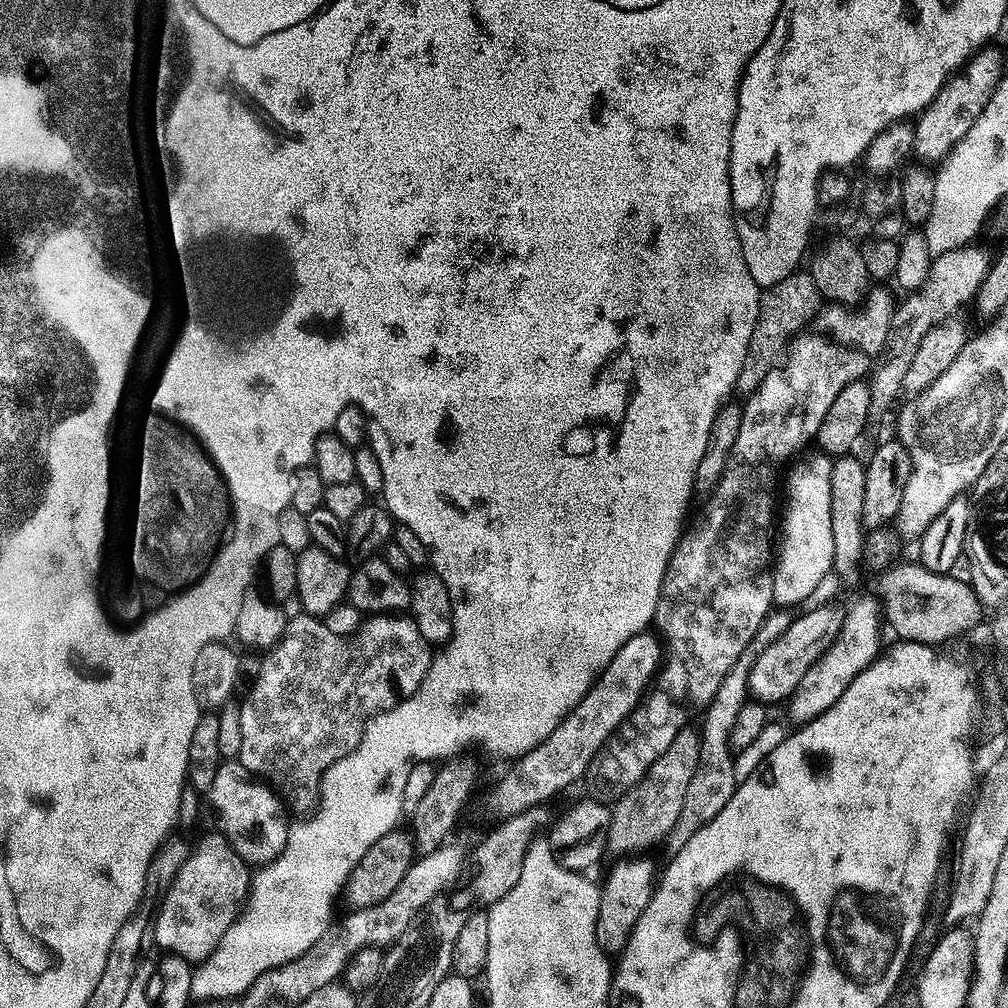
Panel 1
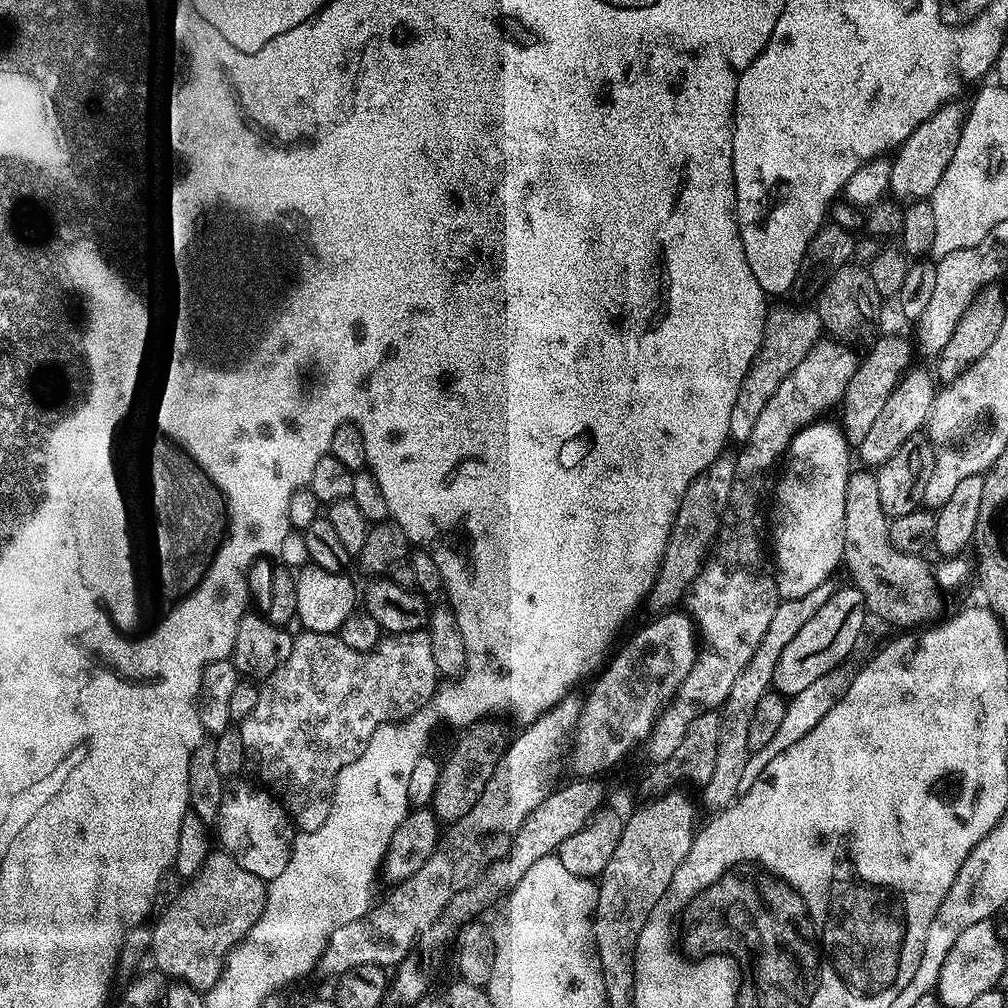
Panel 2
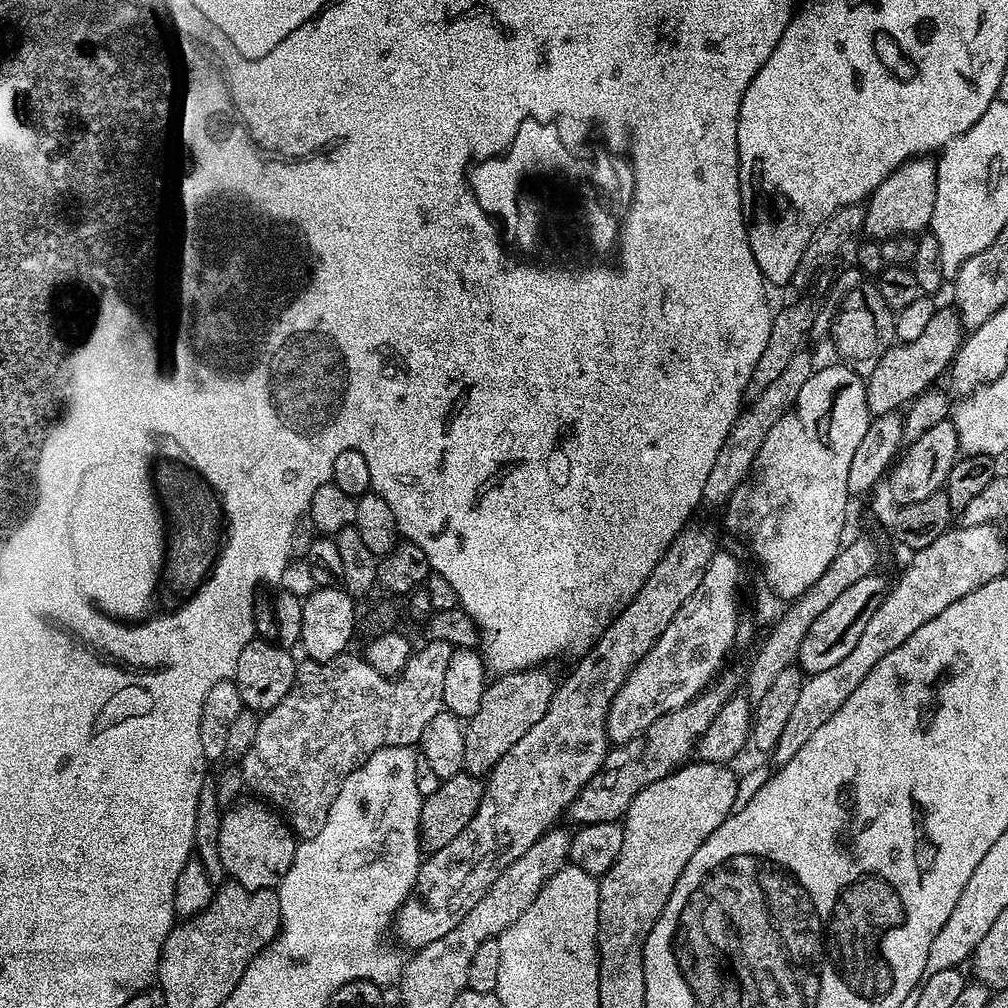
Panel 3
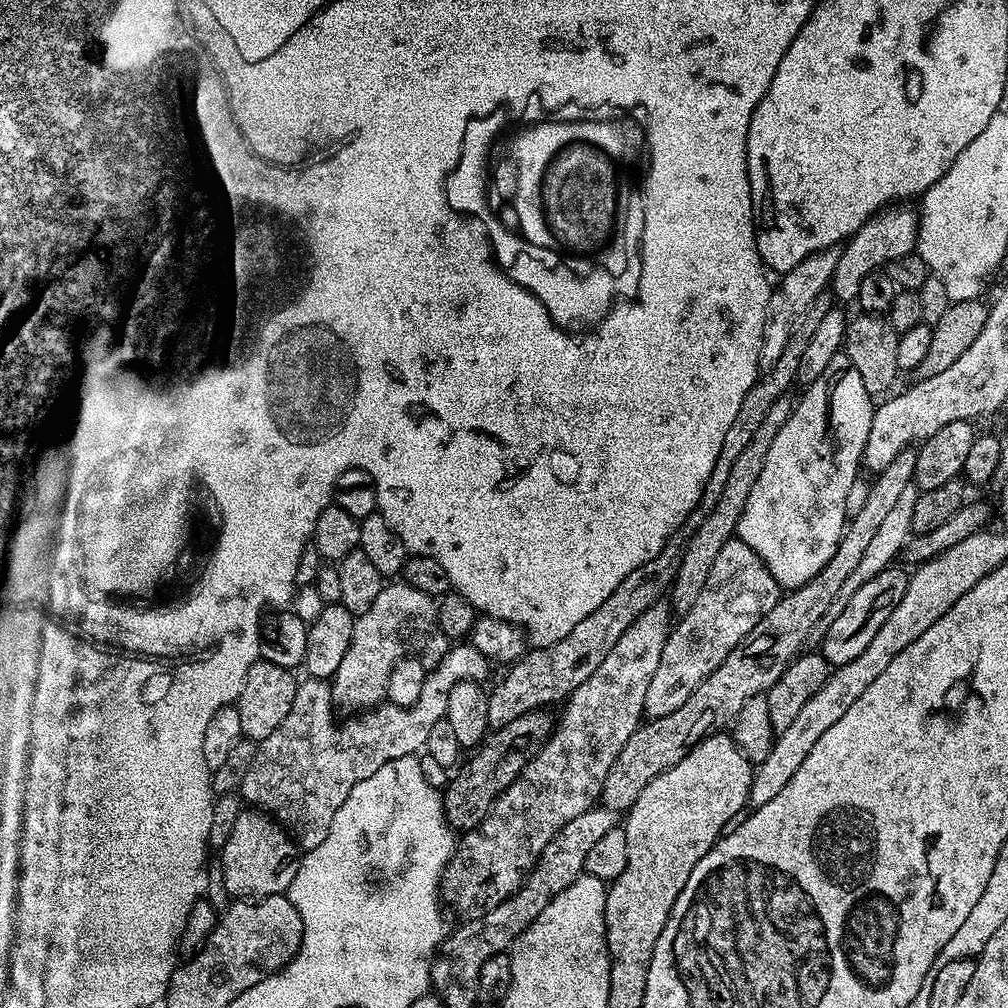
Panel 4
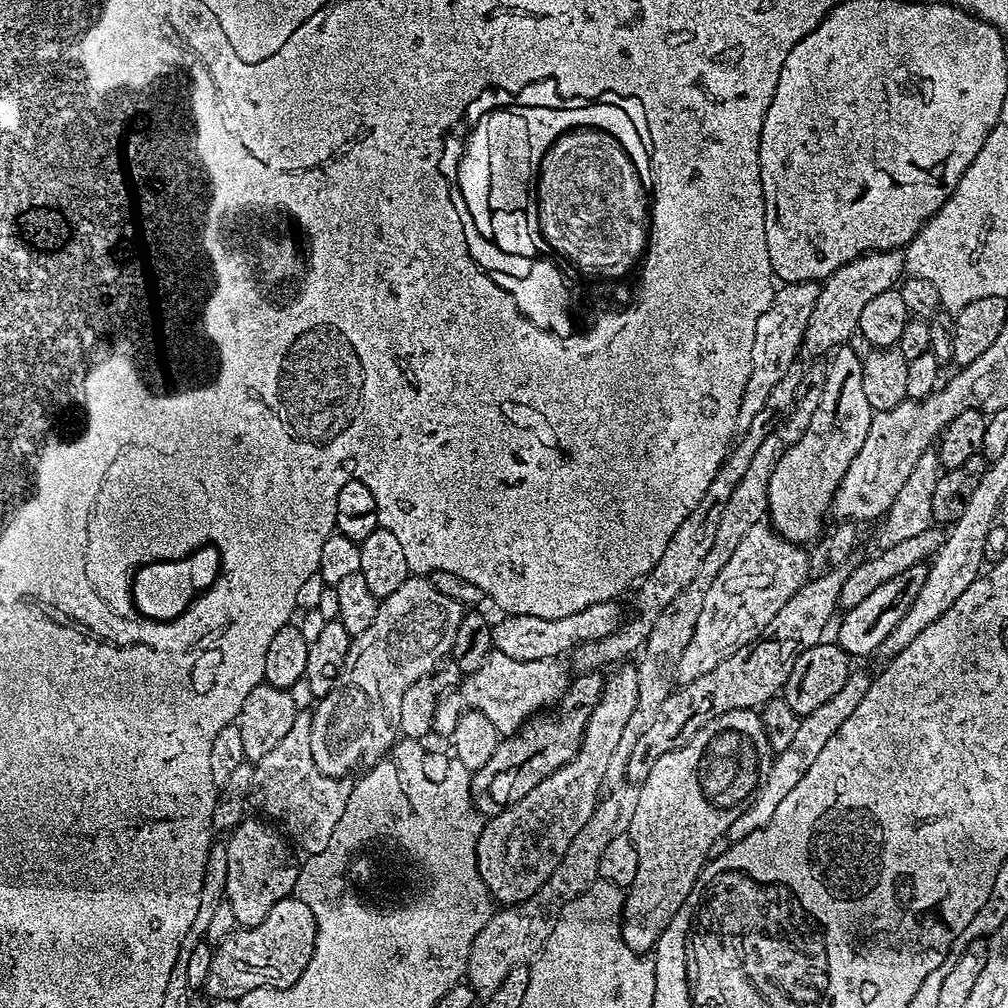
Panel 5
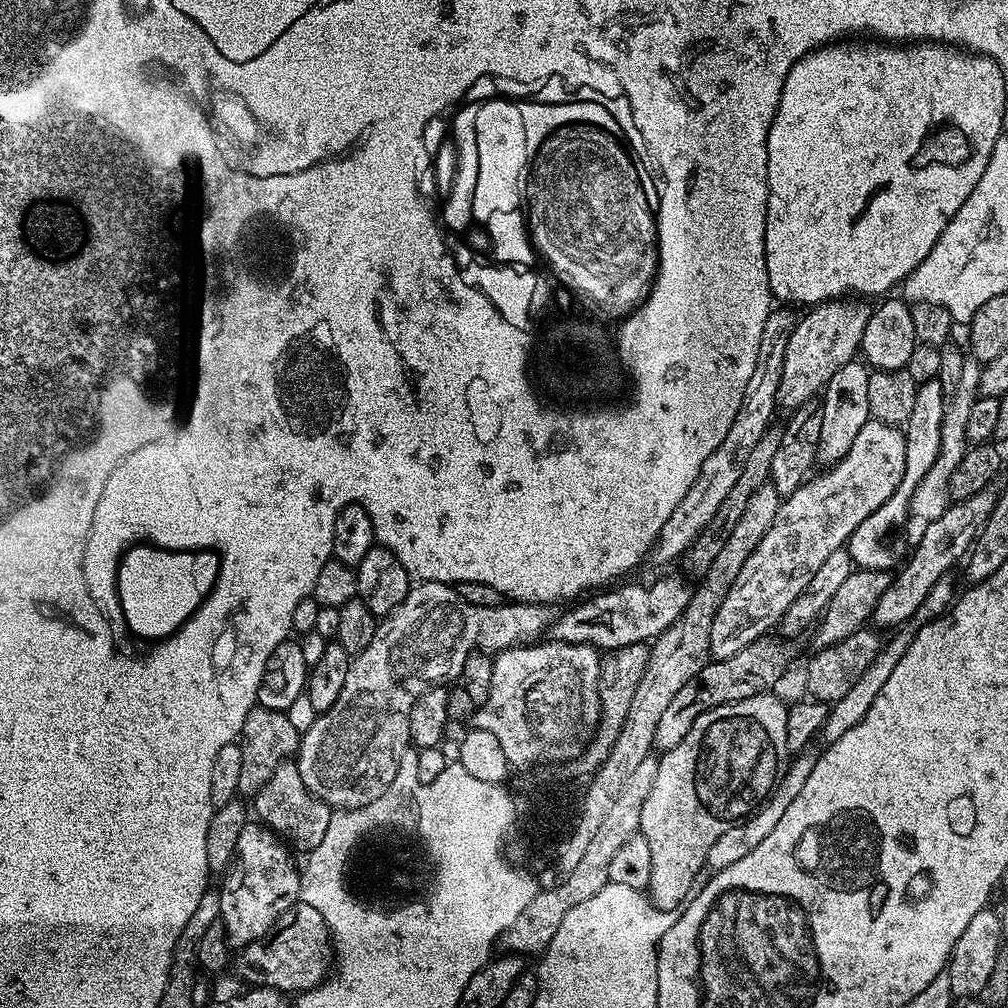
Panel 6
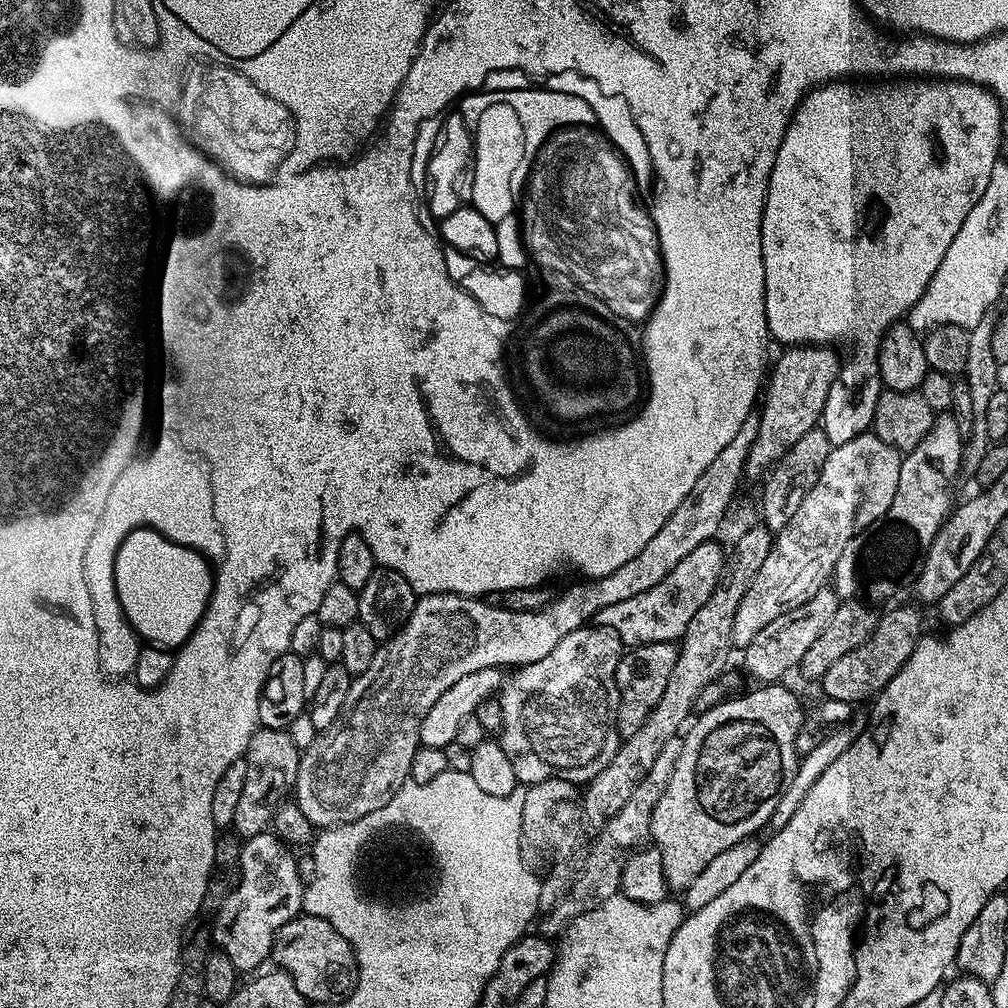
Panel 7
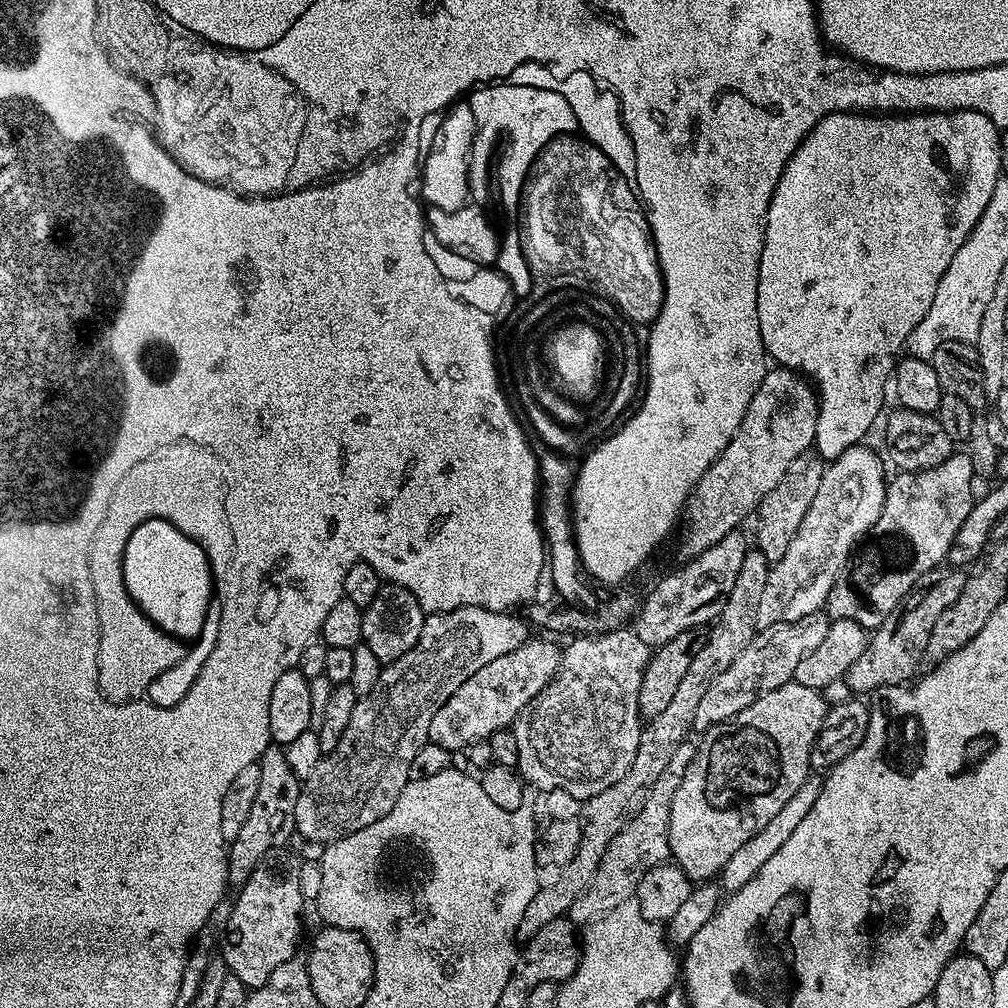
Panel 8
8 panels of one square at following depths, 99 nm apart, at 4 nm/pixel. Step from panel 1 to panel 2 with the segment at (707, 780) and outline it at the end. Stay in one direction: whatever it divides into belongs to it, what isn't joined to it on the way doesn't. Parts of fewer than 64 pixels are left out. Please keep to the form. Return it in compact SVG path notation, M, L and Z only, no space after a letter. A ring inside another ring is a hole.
M832 580L822 582L820 586L814 586L814 590L809 590L802 594L802 598L790 598L780 600L774 610L774 618L770 618L770 626L766 626L766 634L762 634L762 642L754 650L754 658L746 662L742 674L738 674L734 686L730 686L728 701L722 709L722 730L718 734L718 762L714 762L714 774L710 774L708 783L703 785L702 792L712 810L719 810L728 807L738 796L738 782L745 771L746 762L749 758L748 739L750 738L750 718L754 710L758 707L758 701L762 699L762 694L770 690L772 679L774 678L774 666L778 666L778 658L782 658L782 650L786 650L786 645L826 606L826 602L836 593L837 585Z

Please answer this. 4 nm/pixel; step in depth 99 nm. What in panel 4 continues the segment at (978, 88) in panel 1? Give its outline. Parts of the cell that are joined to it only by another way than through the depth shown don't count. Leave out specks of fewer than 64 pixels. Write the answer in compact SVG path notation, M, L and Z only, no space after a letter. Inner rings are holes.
M897 202L871 216L870 219L840 248L838 266L834 266L830 291L837 301L855 301L866 275L883 269L895 259L915 253L920 229L920 214L915 207Z

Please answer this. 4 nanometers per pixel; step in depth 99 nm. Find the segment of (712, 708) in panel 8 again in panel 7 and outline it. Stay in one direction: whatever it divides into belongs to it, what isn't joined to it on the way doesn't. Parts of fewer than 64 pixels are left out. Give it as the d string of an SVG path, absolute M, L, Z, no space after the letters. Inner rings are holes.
M825 586L818 590L818 594L794 606L786 614L778 614L778 618L774 618L770 626L758 630L758 634L754 634L754 642L750 642L747 648L743 649L745 670L756 682L776 682L784 678L791 668L793 671L799 665L802 654L810 650L810 646L817 640L818 634L822 634L823 628L828 625L834 610L838 610L841 602L835 587Z

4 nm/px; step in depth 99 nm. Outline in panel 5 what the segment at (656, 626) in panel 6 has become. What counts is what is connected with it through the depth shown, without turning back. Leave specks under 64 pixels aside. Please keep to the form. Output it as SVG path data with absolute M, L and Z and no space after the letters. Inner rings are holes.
M616 600L598 602L594 606L586 606L578 614L566 618L538 618L534 614L501 615L500 621L491 625L492 645L495 651L506 654L506 658L514 658L518 662L538 662L563 657L572 649L598 638L606 638L617 632L622 623L619 603Z

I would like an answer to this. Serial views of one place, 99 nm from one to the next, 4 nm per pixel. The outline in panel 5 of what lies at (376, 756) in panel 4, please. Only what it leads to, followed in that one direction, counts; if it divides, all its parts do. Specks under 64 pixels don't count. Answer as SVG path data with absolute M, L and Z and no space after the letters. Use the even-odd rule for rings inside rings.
M490 651L476 670L463 677L458 688L437 699L432 732L444 738L451 737L460 713L469 710L486 714L486 718L494 722L501 737L519 732L526 721L531 720L541 710L555 705L568 691L569 669L564 669L560 663L559 659L518 662L514 658L506 658L506 654L501 652ZM297 711L293 726L283 735L278 746L254 764L250 804L252 808L265 812L260 814L267 817L297 849L300 847L308 856L317 856L330 846L334 826L338 826L338 818L342 818L346 810L352 784L322 774L318 766L314 766L310 754L311 733L311 715L307 711Z

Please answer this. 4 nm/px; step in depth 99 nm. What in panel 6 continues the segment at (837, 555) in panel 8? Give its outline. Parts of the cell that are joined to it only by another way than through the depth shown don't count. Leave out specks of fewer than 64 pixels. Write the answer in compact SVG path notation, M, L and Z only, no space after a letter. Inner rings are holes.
M868 419L866 426L858 430L858 438L854 438L854 446L850 446L848 453L831 465L821 476L813 475L805 479L800 488L780 501L778 514L774 514L774 522L770 522L770 530L762 534L762 542L754 546L754 554L746 558L742 570L738 570L738 578L730 586L726 598L722 598L722 606L718 606L718 614L714 614L714 622L710 630L710 656L713 661L725 660L738 650L750 646L761 639L772 627L783 621L786 610L802 590L810 582L810 578L818 571L818 566L834 550L845 547L848 539L898 490L898 482L902 482L902 474L906 470L906 442L904 432L899 427L883 424L877 420Z

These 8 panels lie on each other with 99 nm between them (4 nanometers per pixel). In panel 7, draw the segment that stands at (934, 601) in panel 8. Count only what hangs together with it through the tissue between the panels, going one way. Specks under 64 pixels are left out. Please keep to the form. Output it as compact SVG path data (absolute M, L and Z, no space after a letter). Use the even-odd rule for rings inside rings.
M892 608L888 613L881 615L876 622L874 634L858 650L850 650L850 654L842 654L830 670L820 677L819 687L824 687L823 695L830 700L846 702L847 704L859 705L859 700L871 701L879 693L881 688L885 688L902 670L906 658L914 652L914 646L920 640L922 629L920 629L920 616L912 608Z

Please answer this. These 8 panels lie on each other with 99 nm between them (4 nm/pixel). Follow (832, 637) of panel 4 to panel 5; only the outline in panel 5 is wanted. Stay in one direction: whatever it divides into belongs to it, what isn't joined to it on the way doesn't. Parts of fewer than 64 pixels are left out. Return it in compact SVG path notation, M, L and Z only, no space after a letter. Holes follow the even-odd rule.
M923 563L918 566L910 566L910 570L905 570L887 582L882 582L873 592L863 600L858 602L858 606L847 609L839 617L840 629L837 630L835 639L838 641L840 649L848 653L849 657L868 656L875 653L882 646L886 634L902 622L902 614L910 610L914 598L918 598L918 590L922 590L922 582L926 582L928 564Z

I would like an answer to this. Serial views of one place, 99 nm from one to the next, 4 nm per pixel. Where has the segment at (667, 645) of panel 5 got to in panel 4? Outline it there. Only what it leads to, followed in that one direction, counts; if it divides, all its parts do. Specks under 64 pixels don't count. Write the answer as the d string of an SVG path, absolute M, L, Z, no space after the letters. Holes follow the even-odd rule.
M788 398L778 400L770 406L766 418L762 418L762 426L758 426L758 430L754 430L754 436L750 438L750 442L744 447L742 454L738 454L738 458L734 458L734 466L730 466L730 476L726 478L726 486L722 490L722 494L718 494L718 502L714 502L714 510L705 512L702 523L691 529L692 537L690 535L687 537L682 562L678 566L674 581L670 586L670 596L672 592L670 608L673 613L683 614L690 610L690 606L694 606L698 594L702 592L702 586L706 584L710 566L714 566L714 558L718 558L722 546L726 546L726 542L736 536L736 523L746 506L746 498L750 494L754 482L758 480L762 462L766 462L766 450L770 450L770 442L774 442L774 434L778 434L778 430L792 413L793 407L793 401Z

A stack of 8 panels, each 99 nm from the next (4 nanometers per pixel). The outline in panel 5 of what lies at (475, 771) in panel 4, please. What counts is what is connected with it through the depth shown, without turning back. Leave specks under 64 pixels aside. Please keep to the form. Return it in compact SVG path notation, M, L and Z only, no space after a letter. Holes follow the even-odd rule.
M599 671L577 675L571 681L568 691L560 697L555 710L533 716L519 732L501 739L494 754L490 754L486 761L486 766L472 773L472 781L468 787L471 807L481 817L496 816L504 808L518 802L518 798L526 798L526 794L530 794L530 790L534 790L534 786L538 786L542 778L570 762L572 755L580 750L588 713L599 702L604 681L605 677Z

